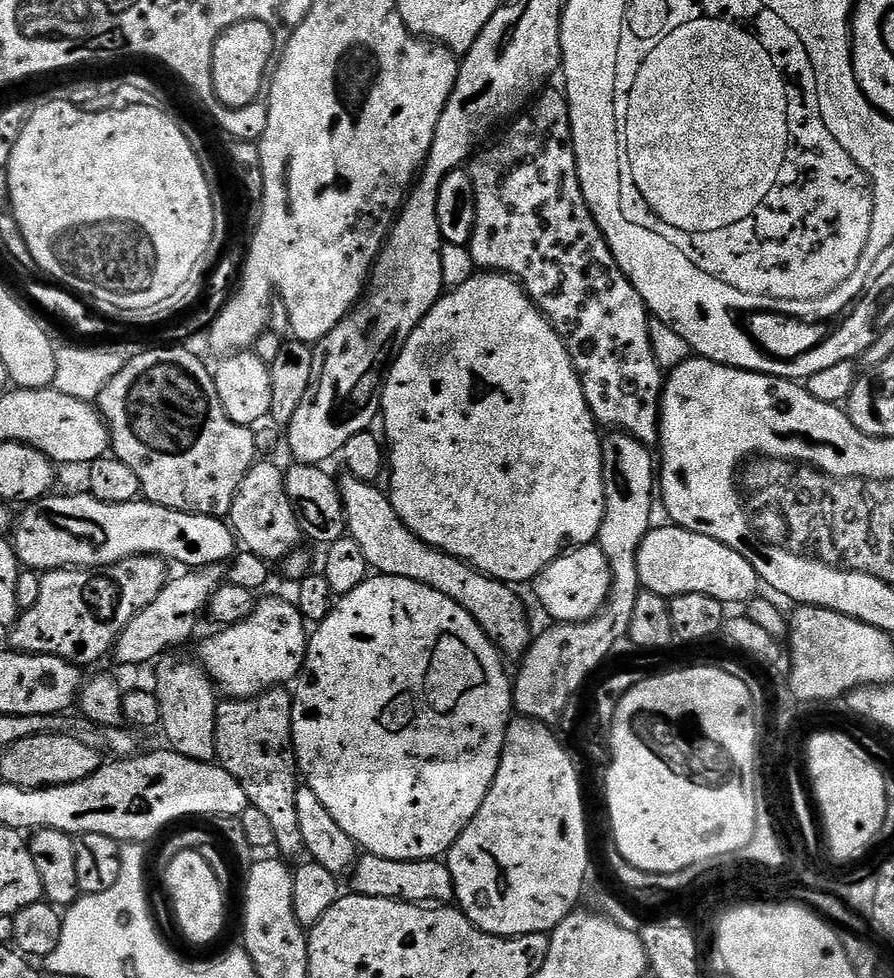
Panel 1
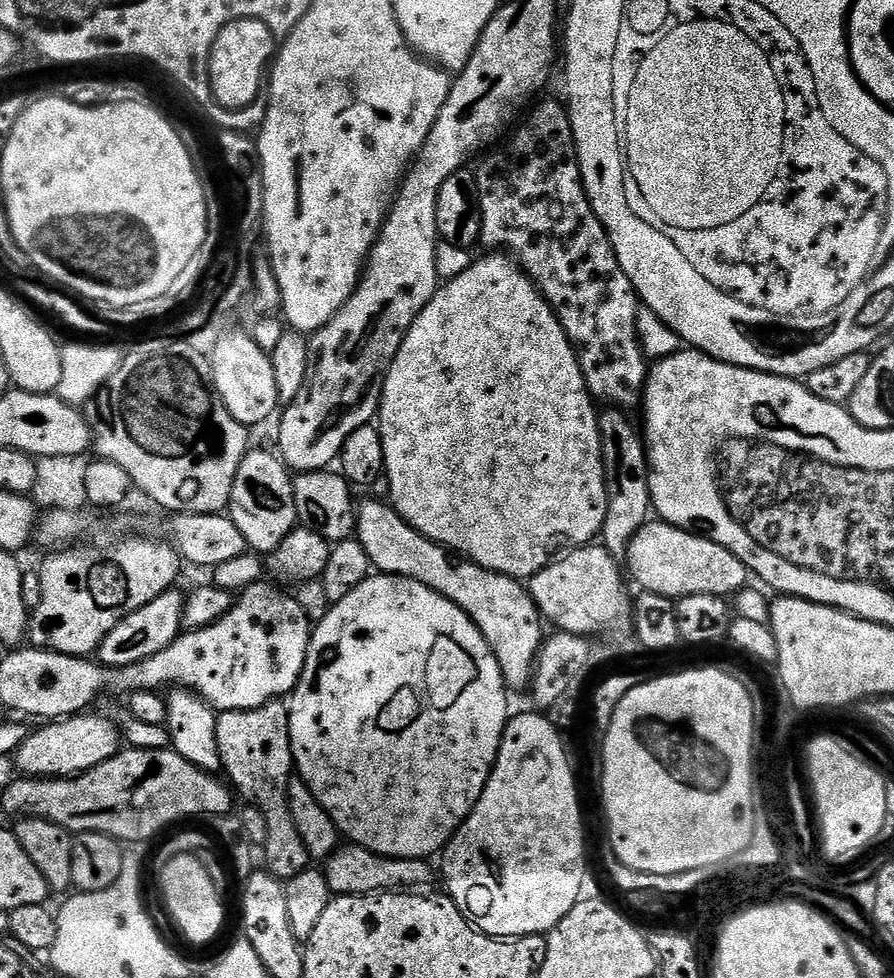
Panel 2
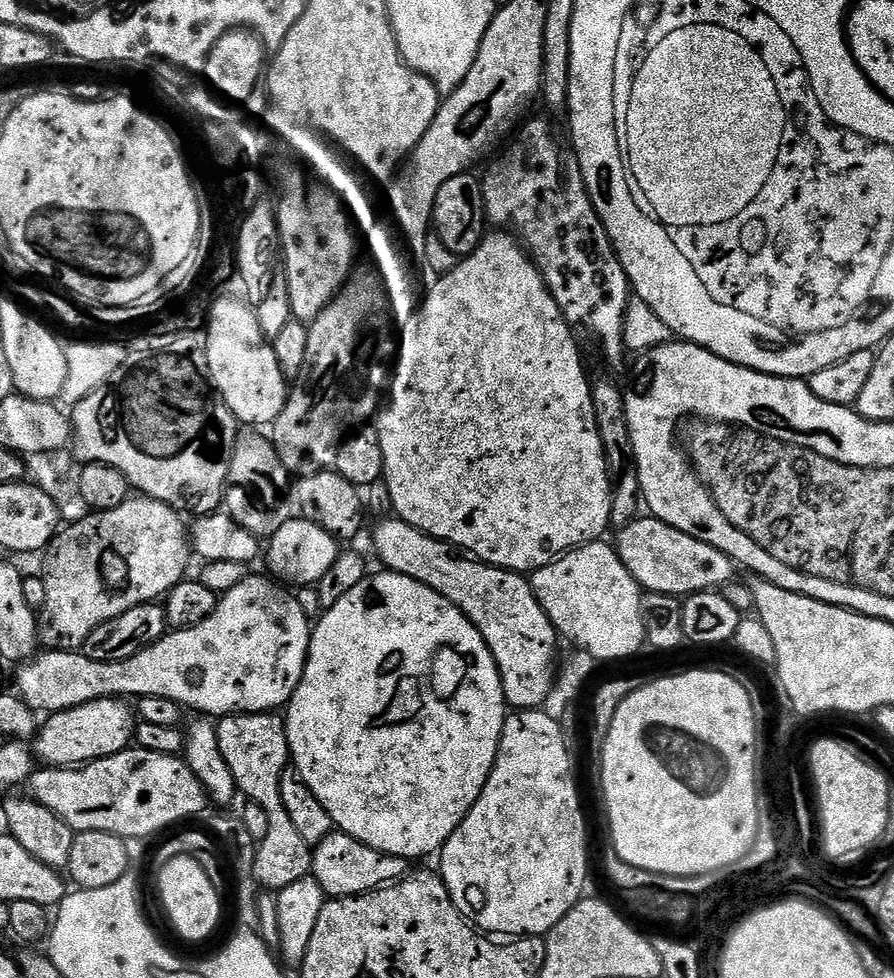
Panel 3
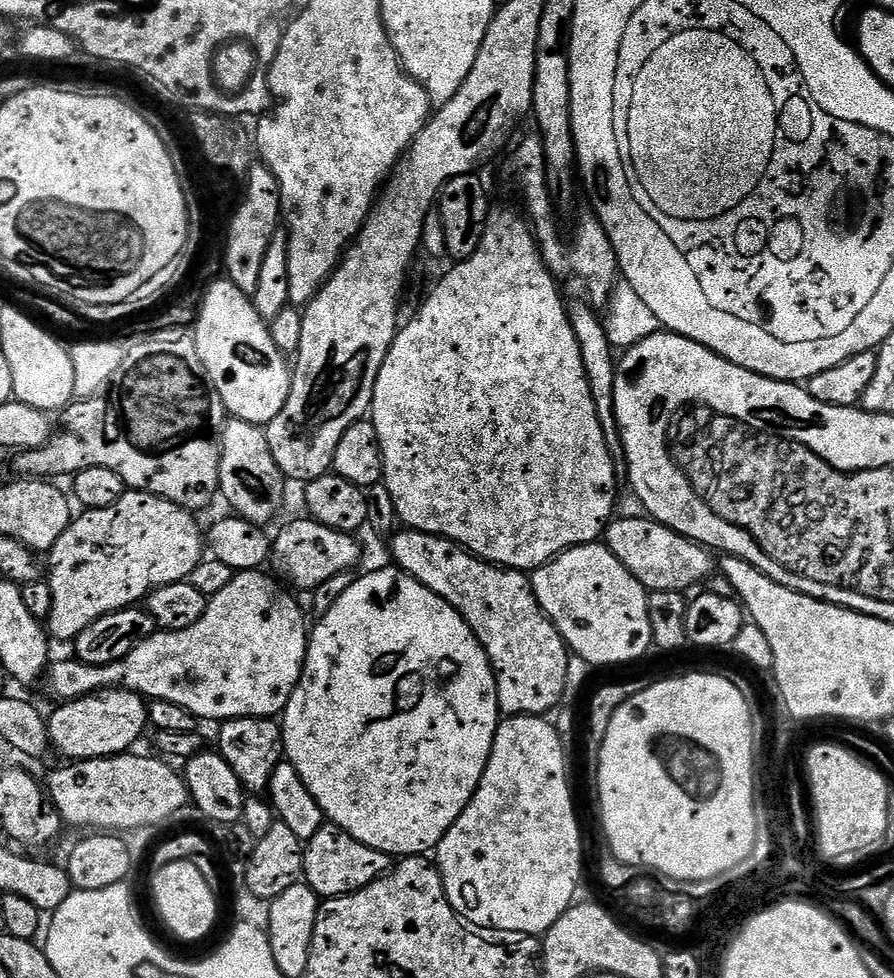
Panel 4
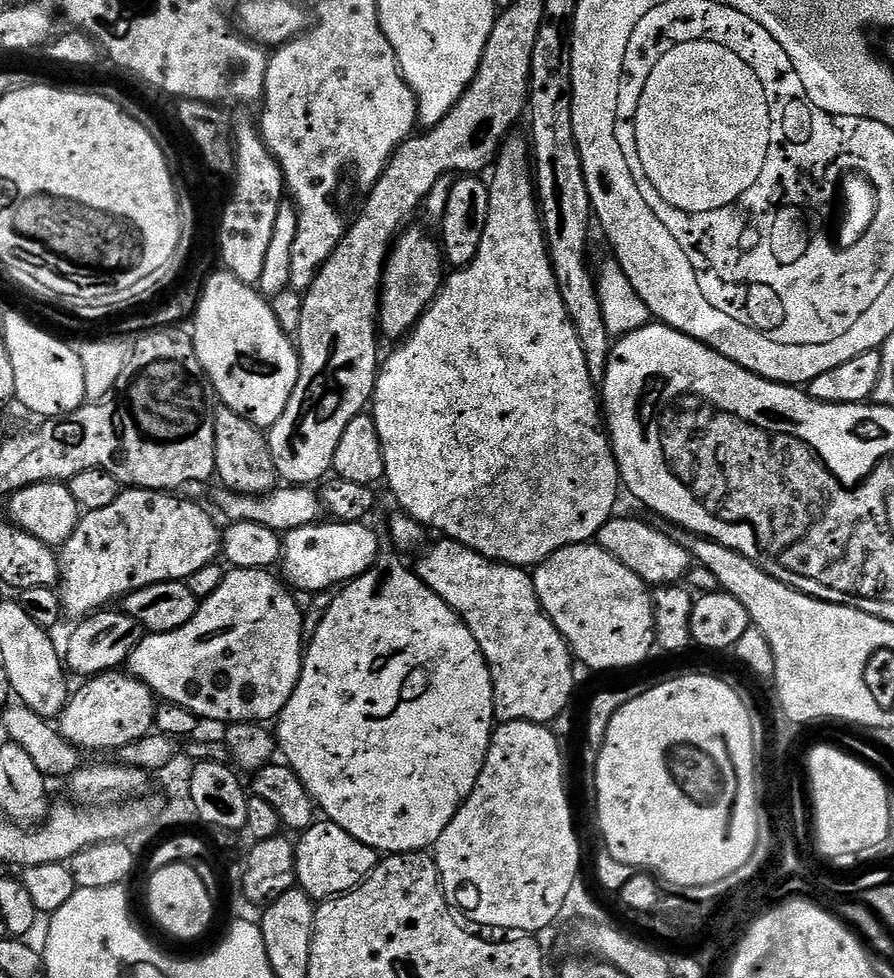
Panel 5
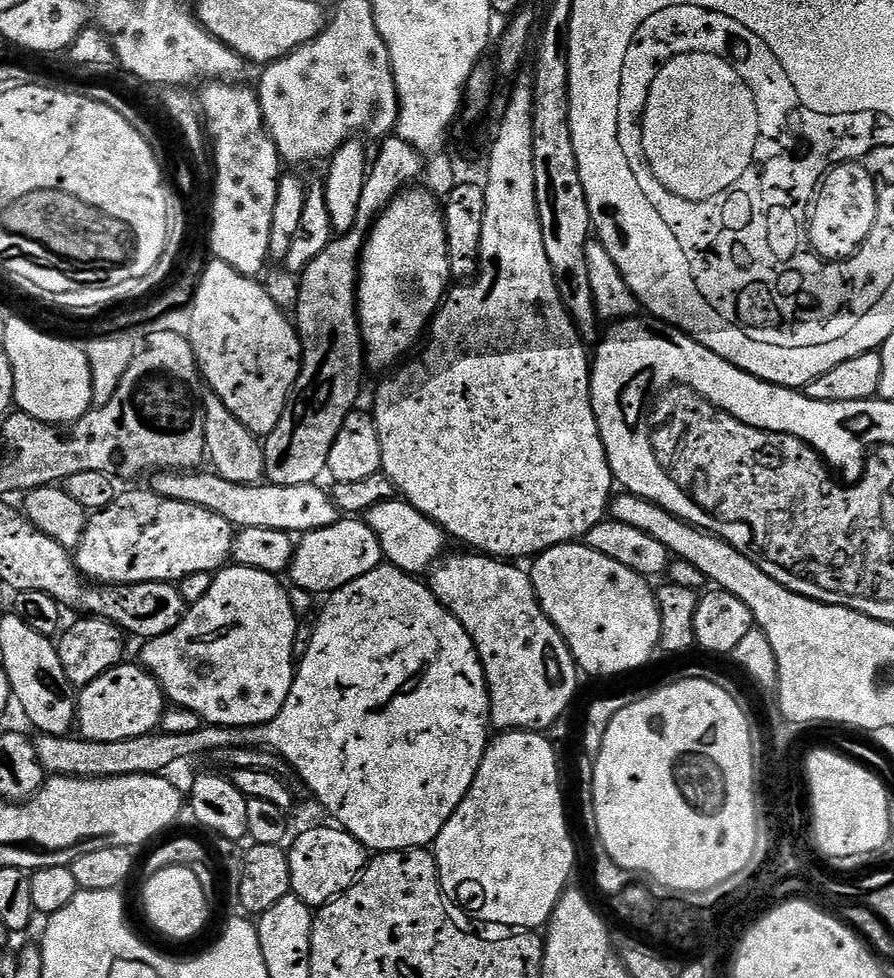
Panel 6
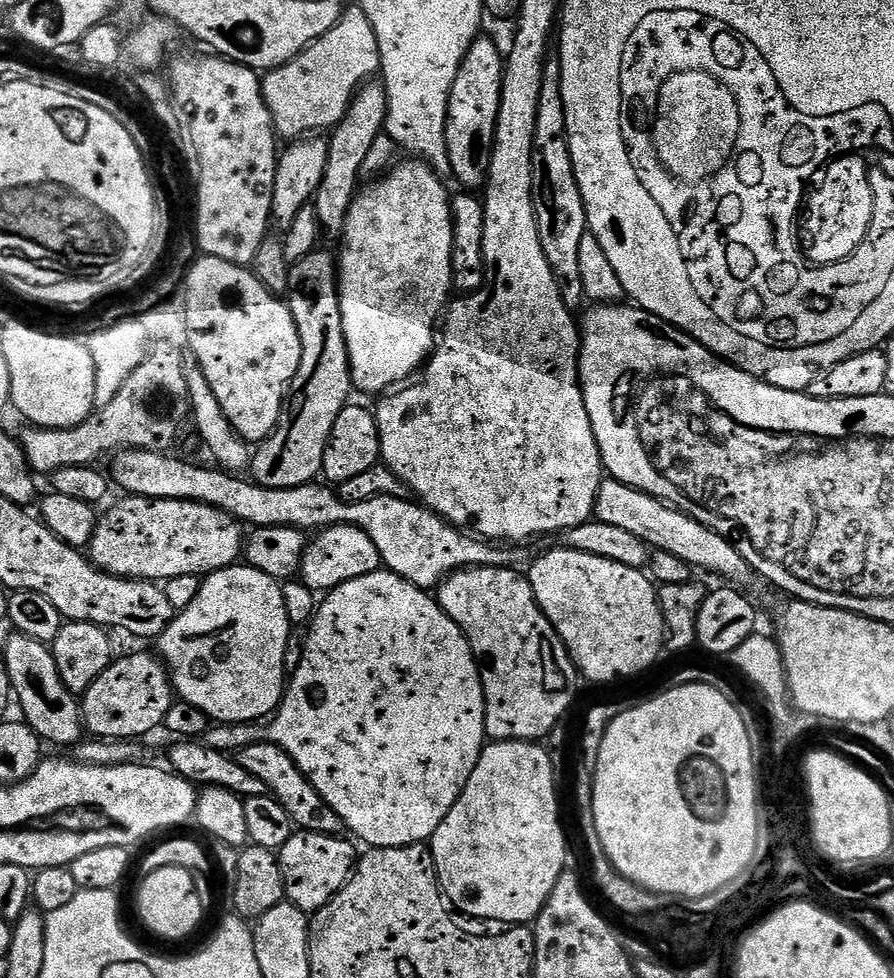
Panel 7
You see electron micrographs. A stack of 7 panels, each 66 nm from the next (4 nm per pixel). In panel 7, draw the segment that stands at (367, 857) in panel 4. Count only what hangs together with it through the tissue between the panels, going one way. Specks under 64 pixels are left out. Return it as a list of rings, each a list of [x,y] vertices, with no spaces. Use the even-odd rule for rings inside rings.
[[[293,831],[290,842],[278,850],[287,903],[309,914],[322,910],[322,906],[329,904],[348,885],[348,879],[356,871],[358,851],[355,846],[351,839],[344,836]]]

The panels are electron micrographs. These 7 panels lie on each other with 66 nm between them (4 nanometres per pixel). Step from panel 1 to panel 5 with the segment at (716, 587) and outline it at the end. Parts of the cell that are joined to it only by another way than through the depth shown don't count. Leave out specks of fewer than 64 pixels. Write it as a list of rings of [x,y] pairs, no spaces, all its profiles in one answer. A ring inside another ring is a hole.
[[[613,515],[612,519],[606,522],[606,526],[598,530],[595,543],[599,544],[602,550],[606,550],[606,554],[618,558],[618,562],[622,562],[626,570],[638,574],[638,578],[649,586],[680,584],[687,577],[694,561],[688,555],[688,551],[676,540],[675,535],[667,536],[644,520],[620,515]]]

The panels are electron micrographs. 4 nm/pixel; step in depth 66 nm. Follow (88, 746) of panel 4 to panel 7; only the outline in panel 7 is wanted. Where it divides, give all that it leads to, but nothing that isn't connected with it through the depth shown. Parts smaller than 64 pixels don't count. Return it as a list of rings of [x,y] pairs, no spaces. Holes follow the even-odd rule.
[[[136,652],[133,656],[122,657],[121,660],[120,657],[113,659],[108,669],[89,686],[82,697],[82,715],[84,727],[93,737],[105,740],[136,740],[163,725],[166,714],[174,703],[174,689],[167,667],[153,656],[148,652]]]

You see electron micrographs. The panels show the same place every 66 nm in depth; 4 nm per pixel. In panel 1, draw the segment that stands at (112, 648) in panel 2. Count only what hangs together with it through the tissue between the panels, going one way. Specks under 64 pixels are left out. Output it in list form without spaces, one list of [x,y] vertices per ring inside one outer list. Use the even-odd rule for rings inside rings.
[[[207,564],[199,570],[188,570],[185,576],[173,575],[164,585],[158,598],[139,612],[122,630],[116,640],[114,657],[120,664],[148,664],[159,661],[165,654],[171,653],[179,644],[184,644],[196,628],[196,619],[207,609],[210,598],[225,583],[224,564]]]

